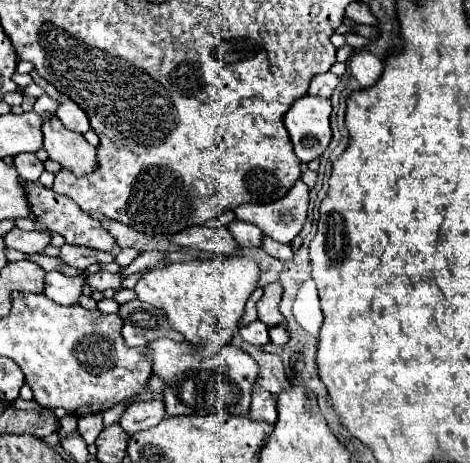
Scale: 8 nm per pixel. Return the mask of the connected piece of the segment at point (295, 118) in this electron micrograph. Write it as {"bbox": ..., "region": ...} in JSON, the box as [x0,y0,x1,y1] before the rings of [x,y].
{"bbox":[284,95,330,163],"region":[[[304,95],[284,115],[284,125],[300,163],[318,159],[330,141],[330,99]]]}

